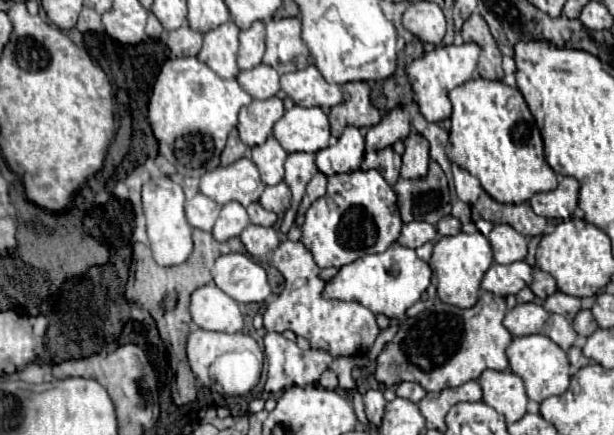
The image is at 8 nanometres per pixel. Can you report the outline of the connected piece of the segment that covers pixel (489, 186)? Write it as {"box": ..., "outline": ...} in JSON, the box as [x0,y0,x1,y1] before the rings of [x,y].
{"box":[447,78,557,204],"outline":[[[473,78],[463,86],[457,86],[449,92],[449,100],[453,104],[451,114],[451,130],[449,130],[449,144],[447,144],[447,158],[457,164],[459,168],[467,170],[475,176],[483,190],[501,204],[523,204],[537,192],[549,192],[557,188],[557,174],[545,162],[543,154],[543,140],[541,132],[535,124],[533,114],[527,108],[521,92],[517,88],[505,86],[499,80],[485,80]]]}

